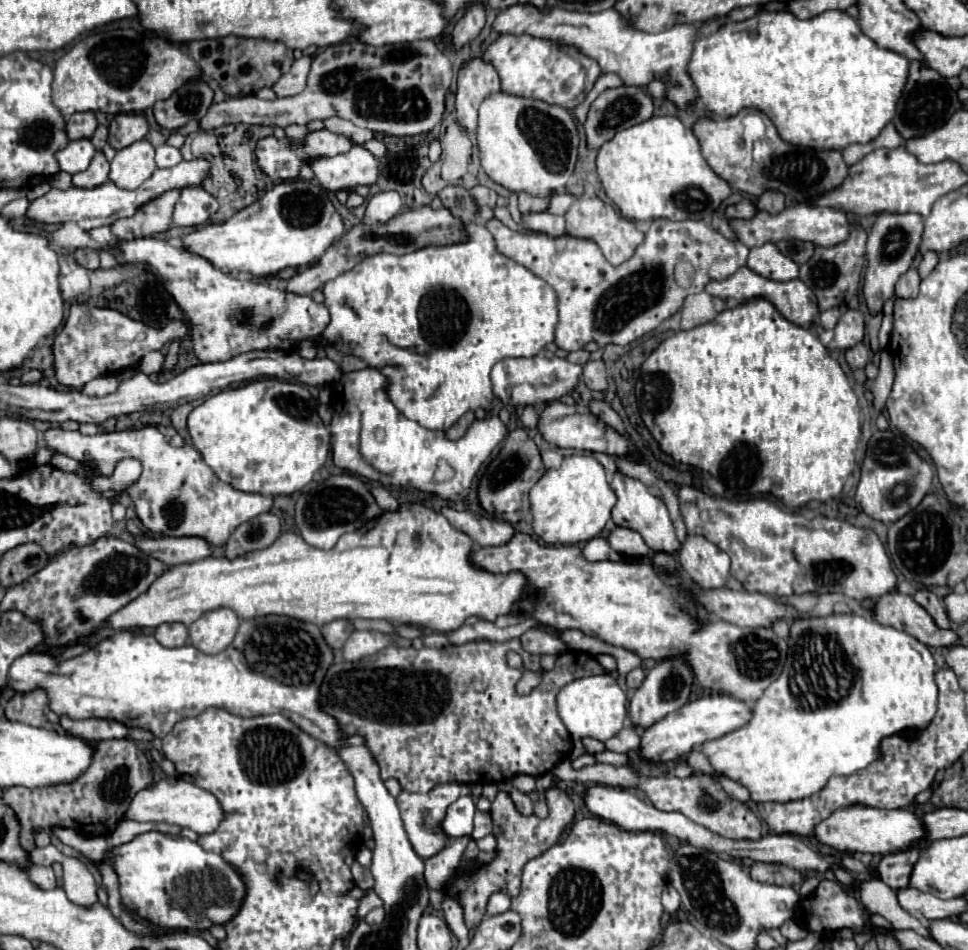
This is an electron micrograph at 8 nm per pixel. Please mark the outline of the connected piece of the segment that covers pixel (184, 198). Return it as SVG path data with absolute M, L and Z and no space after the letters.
M188 187L180 193L180 201L174 207L172 223L178 227L200 227L220 209L214 195L202 187Z

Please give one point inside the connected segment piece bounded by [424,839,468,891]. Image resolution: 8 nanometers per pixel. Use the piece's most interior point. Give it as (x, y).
(439, 869)

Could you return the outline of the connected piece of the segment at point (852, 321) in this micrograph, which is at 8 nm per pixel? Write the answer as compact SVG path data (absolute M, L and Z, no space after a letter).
M848 309L838 321L838 325L834 329L834 339L828 345L828 349L830 351L834 351L834 349L848 351L854 345L858 345L862 339L864 339L864 315L860 311Z

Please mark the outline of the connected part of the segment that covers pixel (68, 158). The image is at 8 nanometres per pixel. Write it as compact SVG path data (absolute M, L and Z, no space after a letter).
M78 139L70 141L62 151L58 151L56 159L60 163L60 169L66 173L80 173L86 171L96 155L96 149L90 139Z

